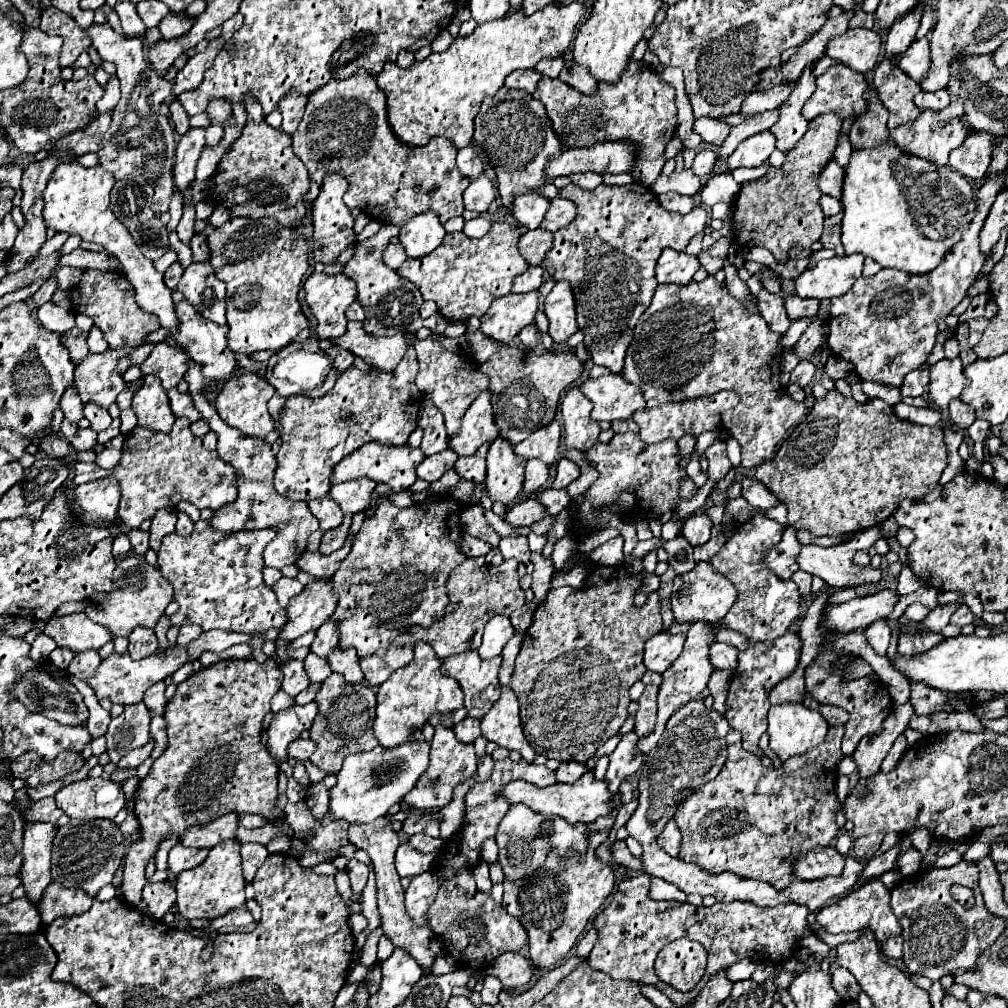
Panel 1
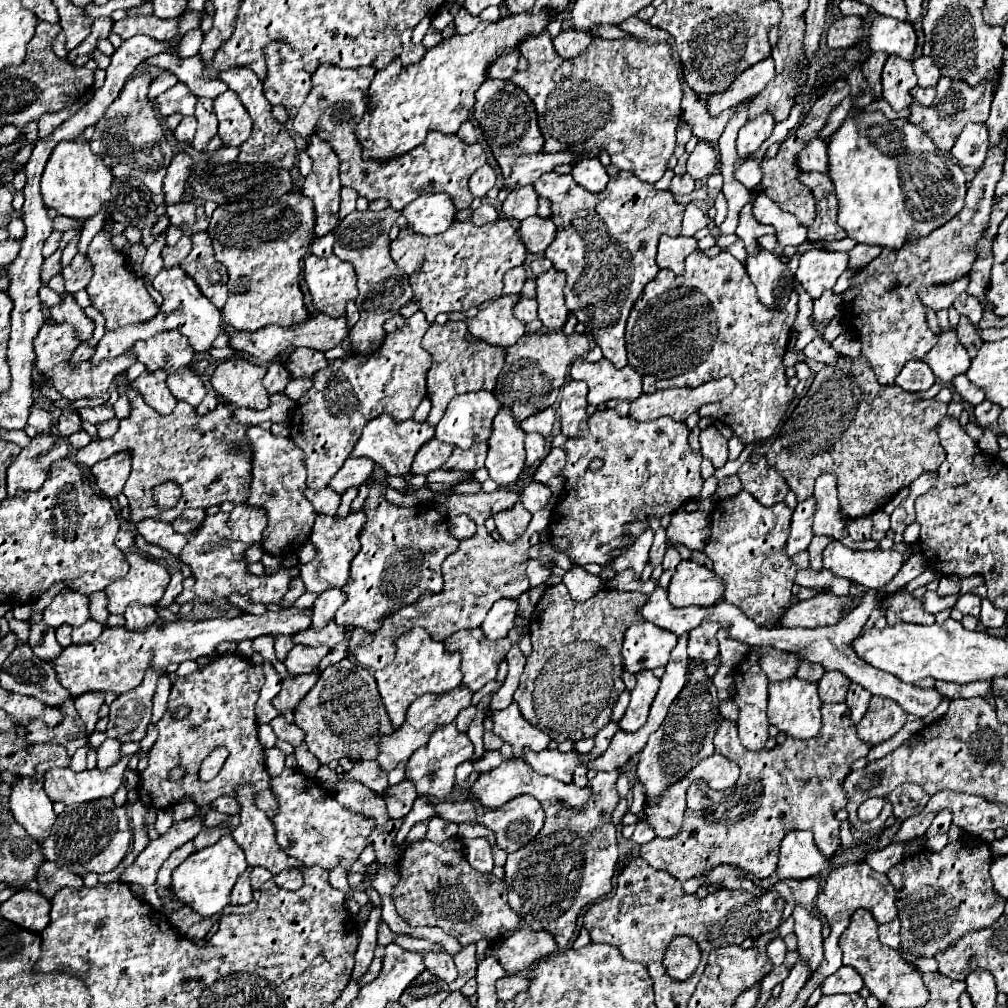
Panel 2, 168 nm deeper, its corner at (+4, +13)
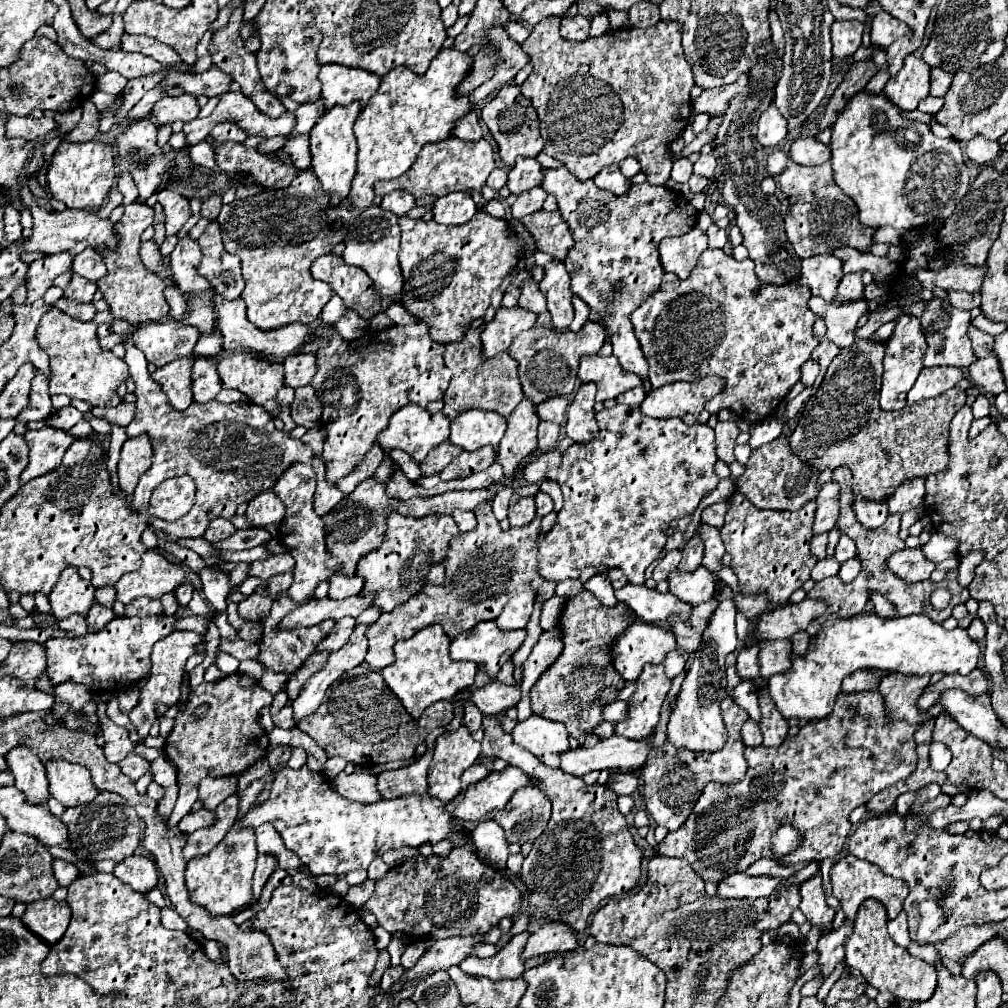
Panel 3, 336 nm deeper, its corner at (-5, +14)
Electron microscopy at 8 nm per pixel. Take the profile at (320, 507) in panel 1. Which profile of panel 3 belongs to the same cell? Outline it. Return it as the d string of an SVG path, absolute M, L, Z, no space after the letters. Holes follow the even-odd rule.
M320 459L314 461L314 471L318 475L318 485L314 493L314 509L318 515L326 515L344 497L344 493L326 479L326 467L322 465Z

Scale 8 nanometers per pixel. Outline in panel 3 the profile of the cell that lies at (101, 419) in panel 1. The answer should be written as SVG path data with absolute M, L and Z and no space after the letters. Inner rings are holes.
M56 307L44 313L38 327L38 343L50 355L50 393L64 393L70 399L82 399L98 407L116 407L122 401L116 393L118 385L130 377L128 365L112 351L100 349L96 330L94 321L78 321Z

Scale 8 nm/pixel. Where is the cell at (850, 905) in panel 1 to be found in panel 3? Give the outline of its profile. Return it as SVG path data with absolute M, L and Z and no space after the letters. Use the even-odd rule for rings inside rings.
M846 855L846 857L842 857L840 861L834 863L834 867L830 869L830 883L832 883L834 895L838 897L838 901L842 905L842 911L846 913L846 919L854 919L858 907L868 897L882 901L882 905L888 911L888 919L894 919L902 911L902 903L908 895L908 885L902 879L894 879L890 875L884 875L882 869L878 869L878 865L874 865L870 861L856 859L852 855Z

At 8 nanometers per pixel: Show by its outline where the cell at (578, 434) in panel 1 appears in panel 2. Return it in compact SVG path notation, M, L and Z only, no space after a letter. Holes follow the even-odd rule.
M571 380L563 386L563 396L559 404L561 432L568 438L583 437L588 434L587 386L585 382Z

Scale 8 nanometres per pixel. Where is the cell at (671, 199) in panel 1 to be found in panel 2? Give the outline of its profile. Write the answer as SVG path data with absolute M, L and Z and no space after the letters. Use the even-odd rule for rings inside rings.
M685 174L685 176L673 176L671 186L669 186L671 194L675 194L675 196L691 194L691 192L693 192L693 188L695 188L695 180L693 180L689 174Z

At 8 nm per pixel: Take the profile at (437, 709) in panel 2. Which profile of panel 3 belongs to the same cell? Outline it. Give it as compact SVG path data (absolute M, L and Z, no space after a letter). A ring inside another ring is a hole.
M492 681L484 685L482 689L464 693L464 701L472 699L484 715L498 715L502 711L508 711L518 705L520 697L522 693L518 685L504 685L500 681Z

